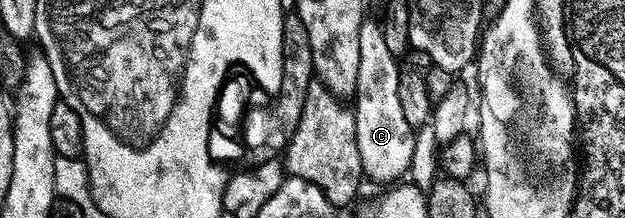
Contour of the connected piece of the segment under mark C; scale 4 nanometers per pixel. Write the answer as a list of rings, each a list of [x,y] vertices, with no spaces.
[[[370,17],[365,18],[360,27],[359,36],[359,70],[357,72],[356,89],[354,100],[356,105],[352,107],[356,119],[357,149],[360,151],[361,167],[363,174],[378,183],[397,182],[401,180],[410,169],[412,155],[415,147],[415,130],[408,125],[403,114],[400,98],[398,96],[398,85],[401,74],[399,60],[394,57],[385,44],[381,24]]]

